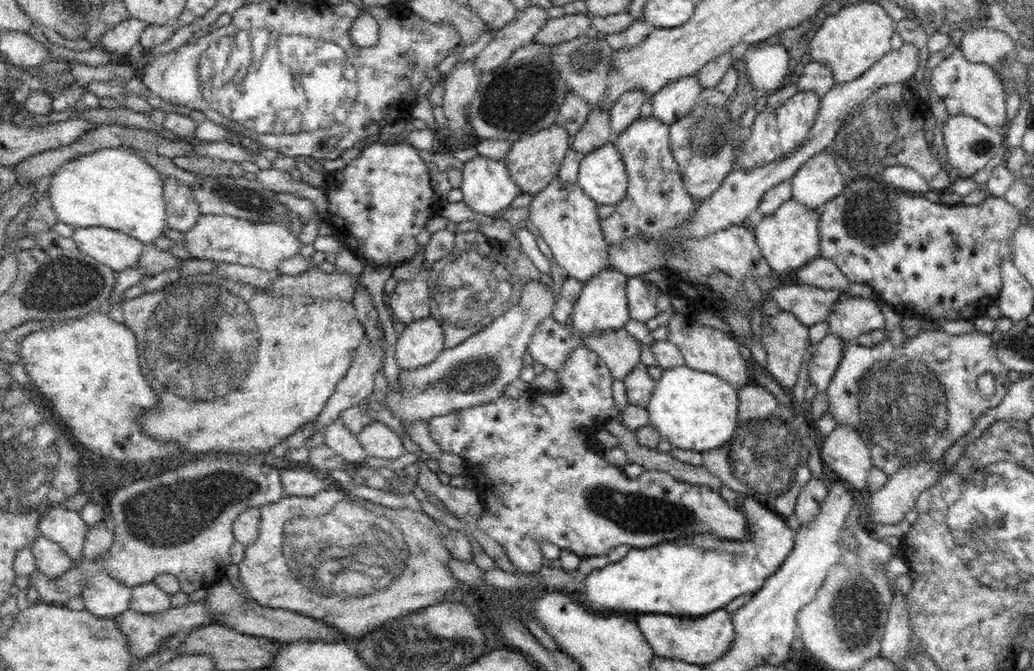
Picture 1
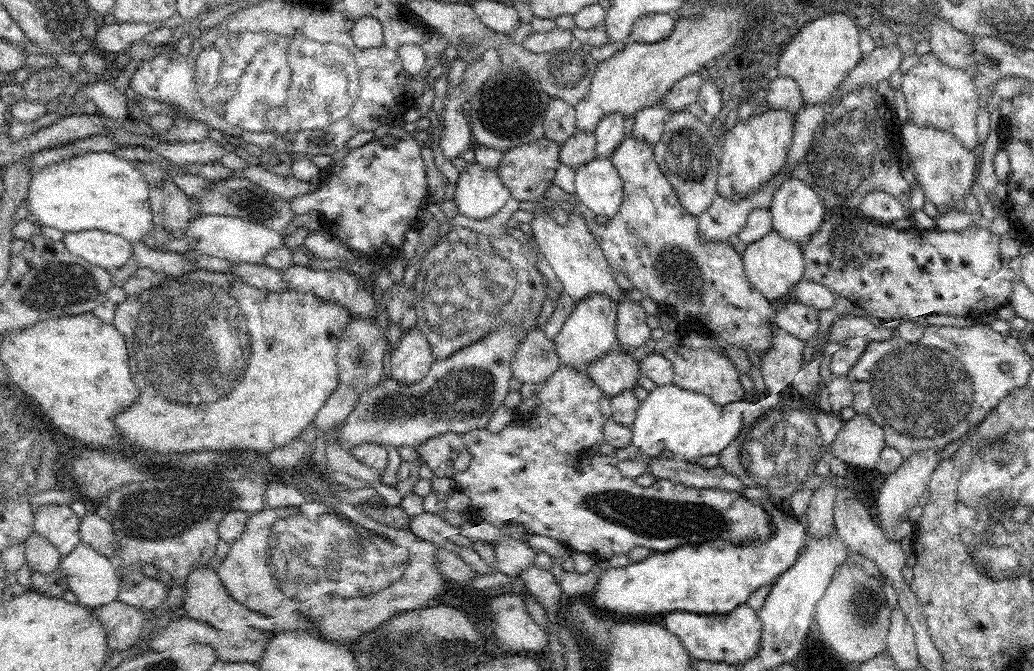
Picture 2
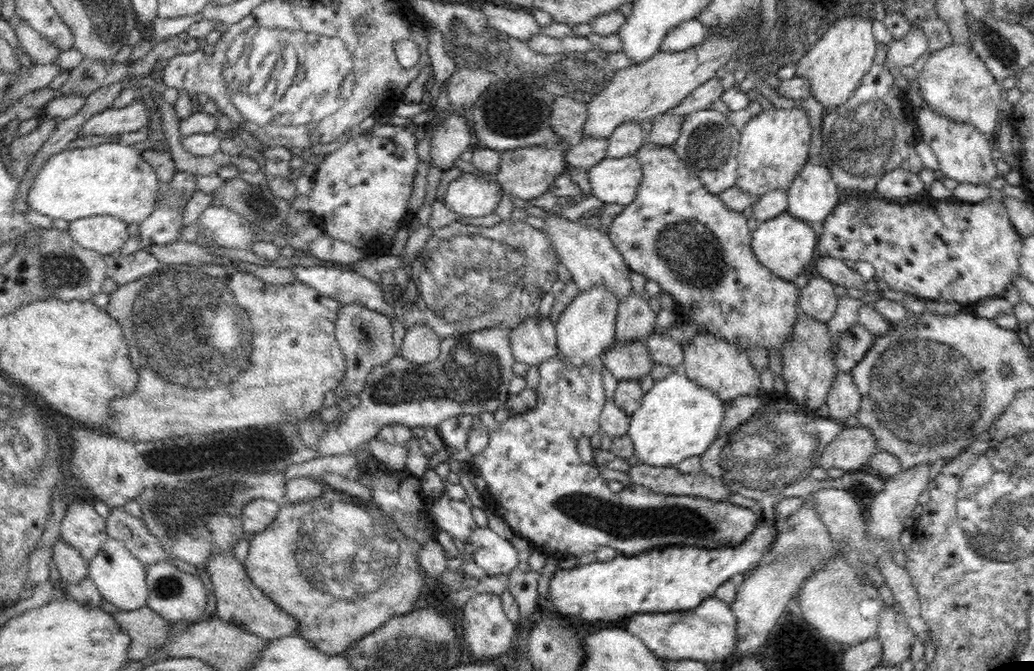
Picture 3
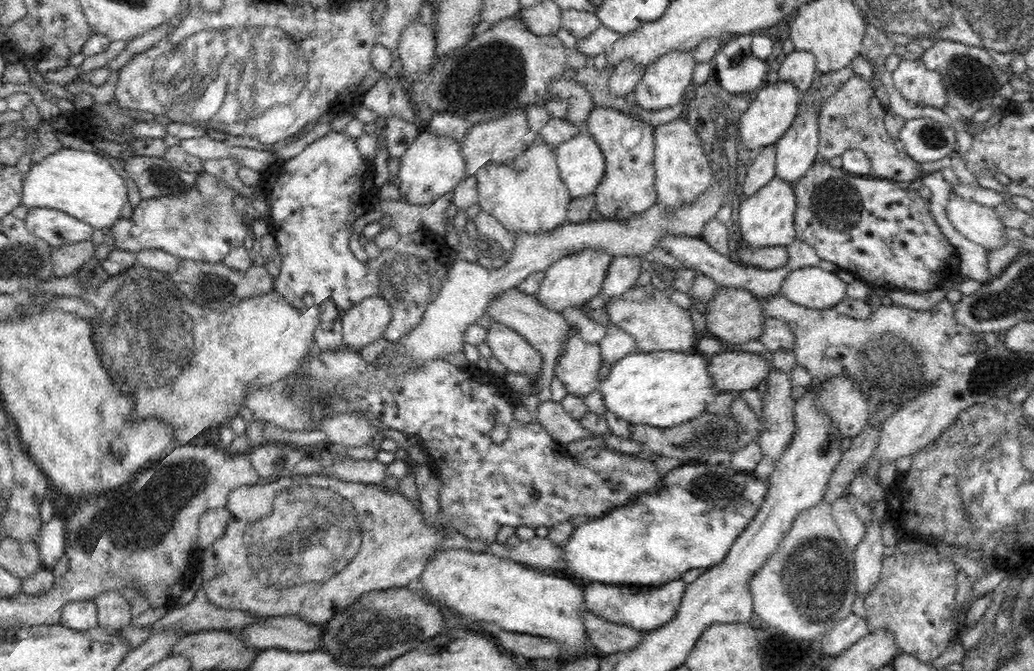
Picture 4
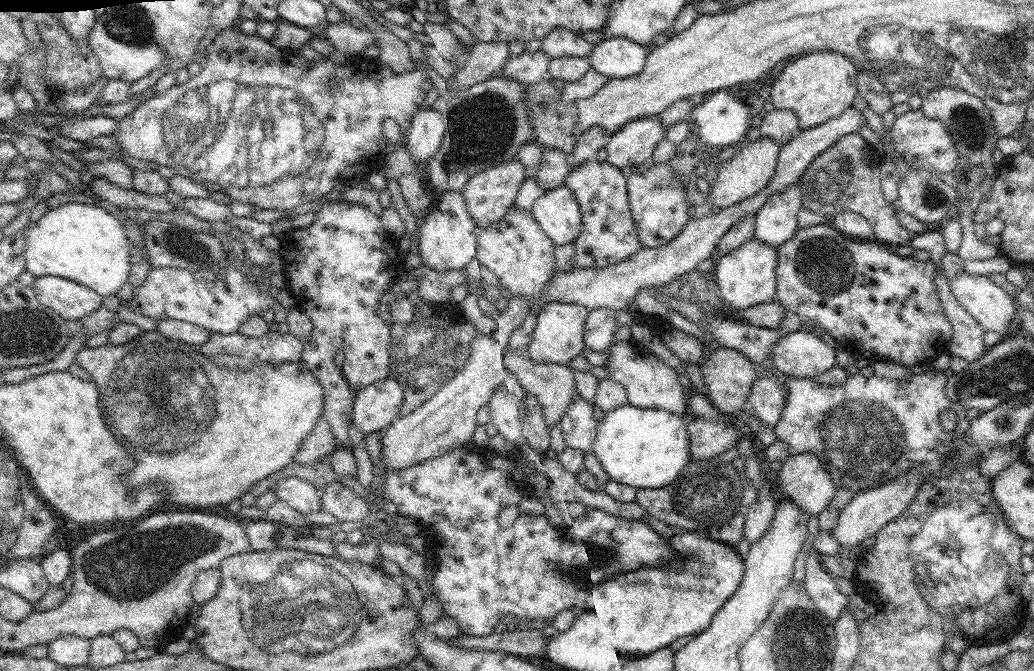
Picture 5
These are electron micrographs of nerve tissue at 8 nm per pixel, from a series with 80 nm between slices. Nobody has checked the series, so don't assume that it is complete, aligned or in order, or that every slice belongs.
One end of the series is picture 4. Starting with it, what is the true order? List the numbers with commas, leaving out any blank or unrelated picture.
4, 5, 1, 2, 3

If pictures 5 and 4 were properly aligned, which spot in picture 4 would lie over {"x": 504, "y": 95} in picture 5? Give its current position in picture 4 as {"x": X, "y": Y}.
{"x": 510, "y": 46}

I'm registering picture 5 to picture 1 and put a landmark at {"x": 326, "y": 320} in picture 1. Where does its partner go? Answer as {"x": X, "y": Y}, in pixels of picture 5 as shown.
{"x": 283, "y": 381}

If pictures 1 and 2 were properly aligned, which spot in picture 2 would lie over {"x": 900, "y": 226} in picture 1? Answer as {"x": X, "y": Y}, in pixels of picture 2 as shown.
{"x": 878, "y": 252}

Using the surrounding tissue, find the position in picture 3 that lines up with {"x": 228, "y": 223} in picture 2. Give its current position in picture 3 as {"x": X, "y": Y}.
{"x": 223, "y": 217}

